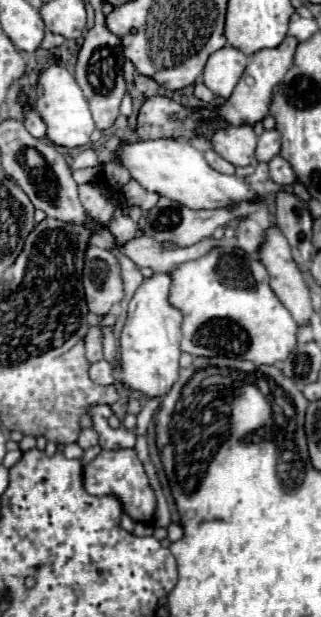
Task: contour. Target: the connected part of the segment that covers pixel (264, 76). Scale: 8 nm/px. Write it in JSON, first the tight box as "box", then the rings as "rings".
{"box":[202,35,298,125],"rings":[[[286,35],[286,39],[278,47],[262,49],[262,51],[254,53],[250,57],[250,63],[248,63],[246,71],[244,71],[244,77],[240,79],[240,83],[236,85],[236,89],[228,97],[228,101],[222,107],[218,107],[216,111],[202,111],[202,115],[204,117],[220,115],[230,125],[254,125],[254,123],[262,121],[270,111],[270,101],[272,101],[274,87],[284,79],[284,73],[292,67],[296,47],[298,47],[298,39],[294,35]]]}

